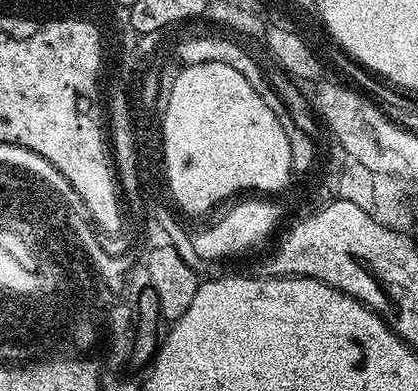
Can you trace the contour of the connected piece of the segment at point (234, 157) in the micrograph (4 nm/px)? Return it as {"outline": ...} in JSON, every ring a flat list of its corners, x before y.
{"outline":[[197,63,196,65,187,66,191,73,183,73,183,77,179,77,177,83,173,86,169,103,163,106,167,110,167,161,169,162,169,175,171,177,171,185,175,185,175,197,179,201,183,201,184,214,190,213,207,213,214,207,218,201,223,201,226,197,242,194,246,185,259,185,262,189,279,189,279,185,283,185,283,181,287,181,287,160,289,155,289,139,285,139,285,130,281,128,281,123,277,123,277,115,273,115,273,111,269,111,269,106,261,99,261,95,257,95,257,91,253,91,253,87,249,87,249,79,245,79,245,75,241,75,241,71,233,71,233,67,229,67,225,63]]}

